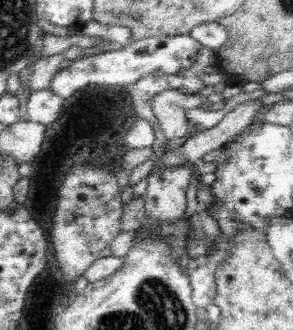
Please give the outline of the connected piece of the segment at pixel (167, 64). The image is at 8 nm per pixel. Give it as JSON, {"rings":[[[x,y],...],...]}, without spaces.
{"rings":[[[190,33],[176,36],[157,36],[134,41],[125,48],[111,50],[111,53],[103,53],[103,55],[83,56],[73,61],[69,67],[57,69],[51,77],[48,89],[64,100],[89,83],[125,87],[137,85],[143,76],[151,75],[151,73],[154,75],[155,73],[163,73],[177,77],[177,73],[182,70],[189,72],[189,69],[196,63],[202,47],[203,45],[193,39]]]}

